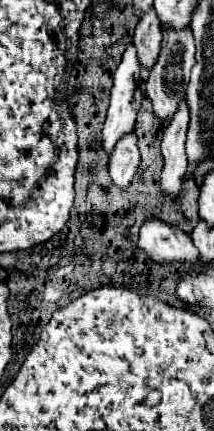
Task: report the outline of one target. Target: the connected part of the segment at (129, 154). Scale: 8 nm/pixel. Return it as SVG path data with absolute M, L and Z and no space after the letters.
M129 133L123 135L113 151L109 153L109 175L115 185L127 189L135 171L139 167L139 149L137 149L137 135Z

